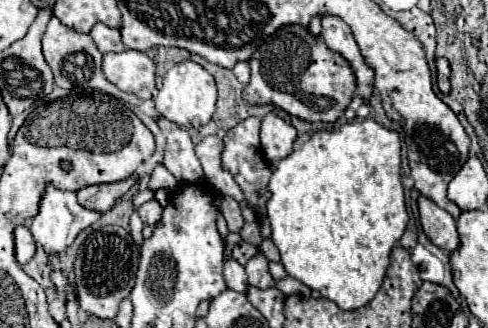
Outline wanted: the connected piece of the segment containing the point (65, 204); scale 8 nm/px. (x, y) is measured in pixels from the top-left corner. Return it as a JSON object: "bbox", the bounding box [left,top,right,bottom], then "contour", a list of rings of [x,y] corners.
{"bbox":[29,186,101,256],"contour":[[[47,186],[43,200],[41,200],[41,210],[33,218],[33,224],[31,224],[29,230],[35,238],[35,244],[39,248],[43,248],[43,252],[47,256],[59,256],[73,244],[73,240],[77,238],[79,232],[83,232],[85,228],[95,224],[99,218],[101,218],[101,212],[93,212],[89,208],[83,208],[77,202],[75,192],[65,192],[65,190],[57,190],[53,186]]]}

